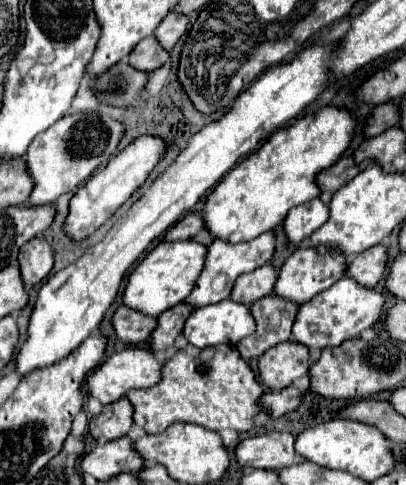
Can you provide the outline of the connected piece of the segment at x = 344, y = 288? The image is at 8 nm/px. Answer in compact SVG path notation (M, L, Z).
M345 276L331 288L319 292L309 302L301 304L293 324L293 338L309 348L321 348L321 350L357 338L363 330L375 326L381 320L385 300L387 300L385 292L361 286L357 280Z

